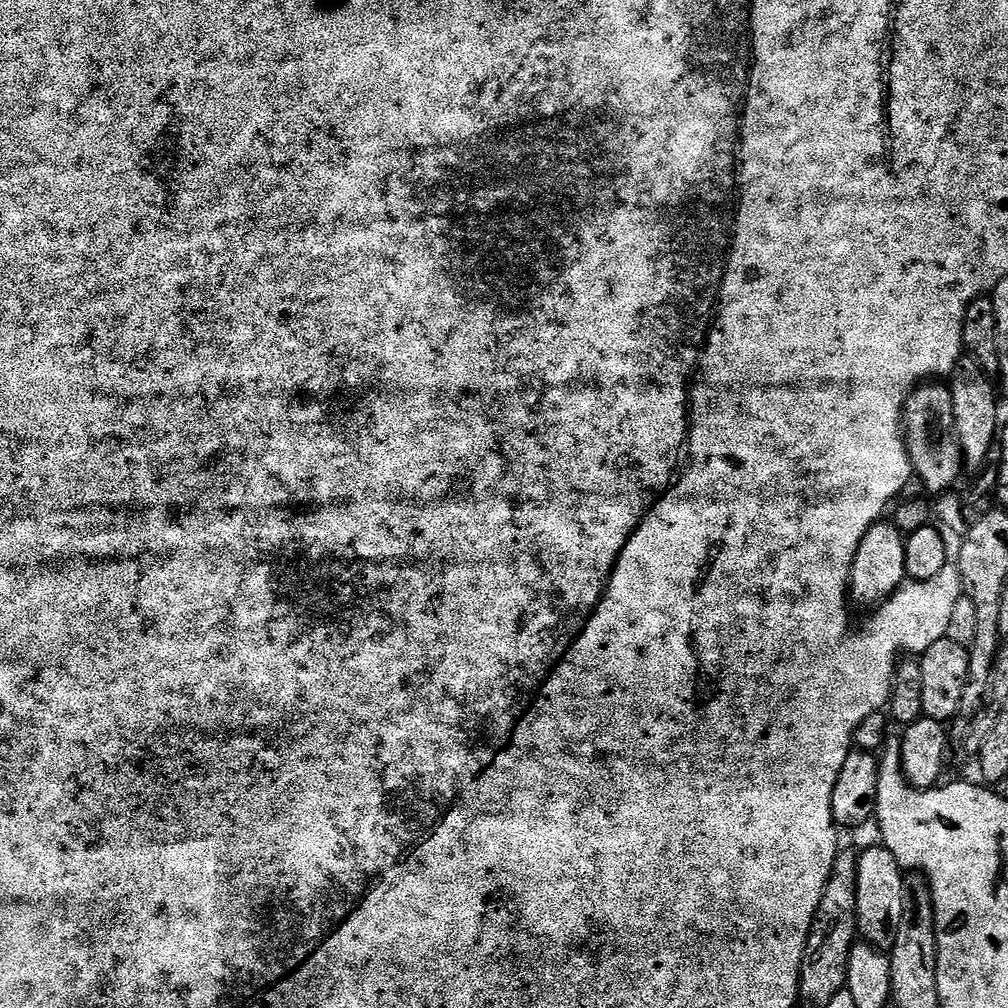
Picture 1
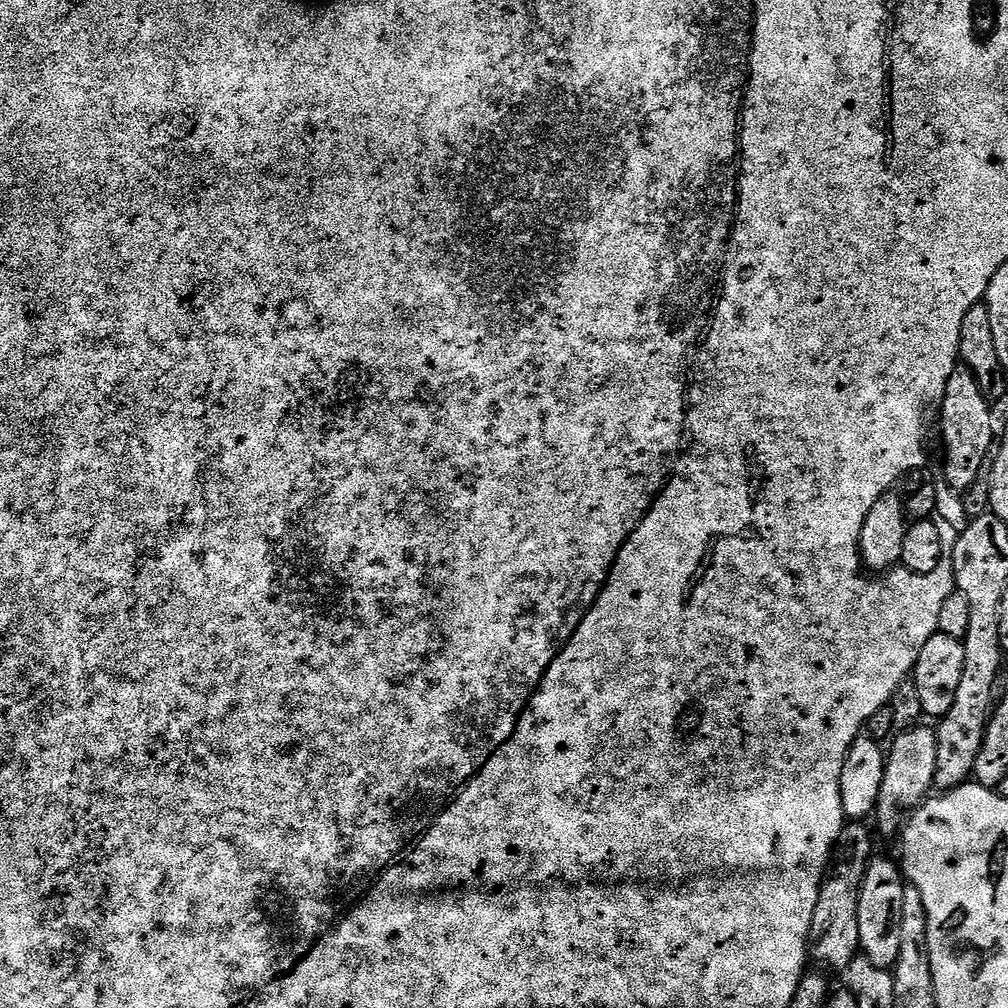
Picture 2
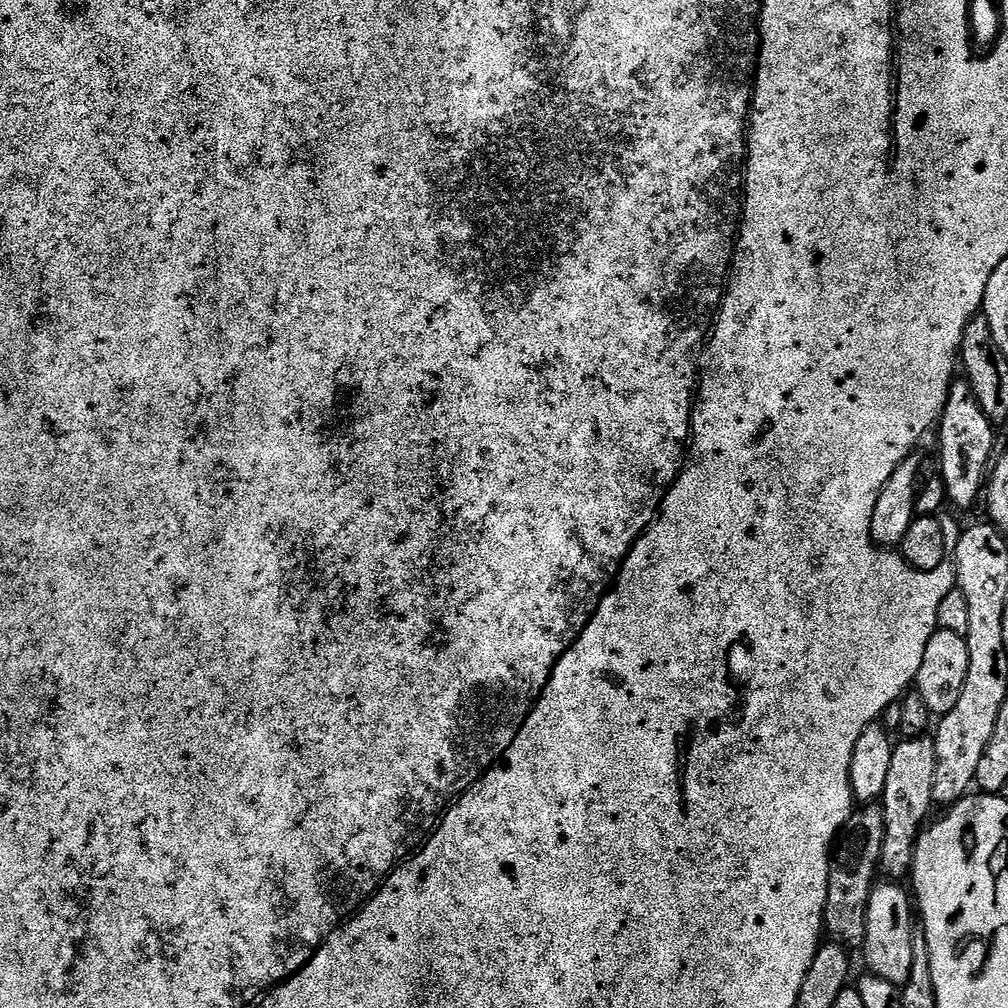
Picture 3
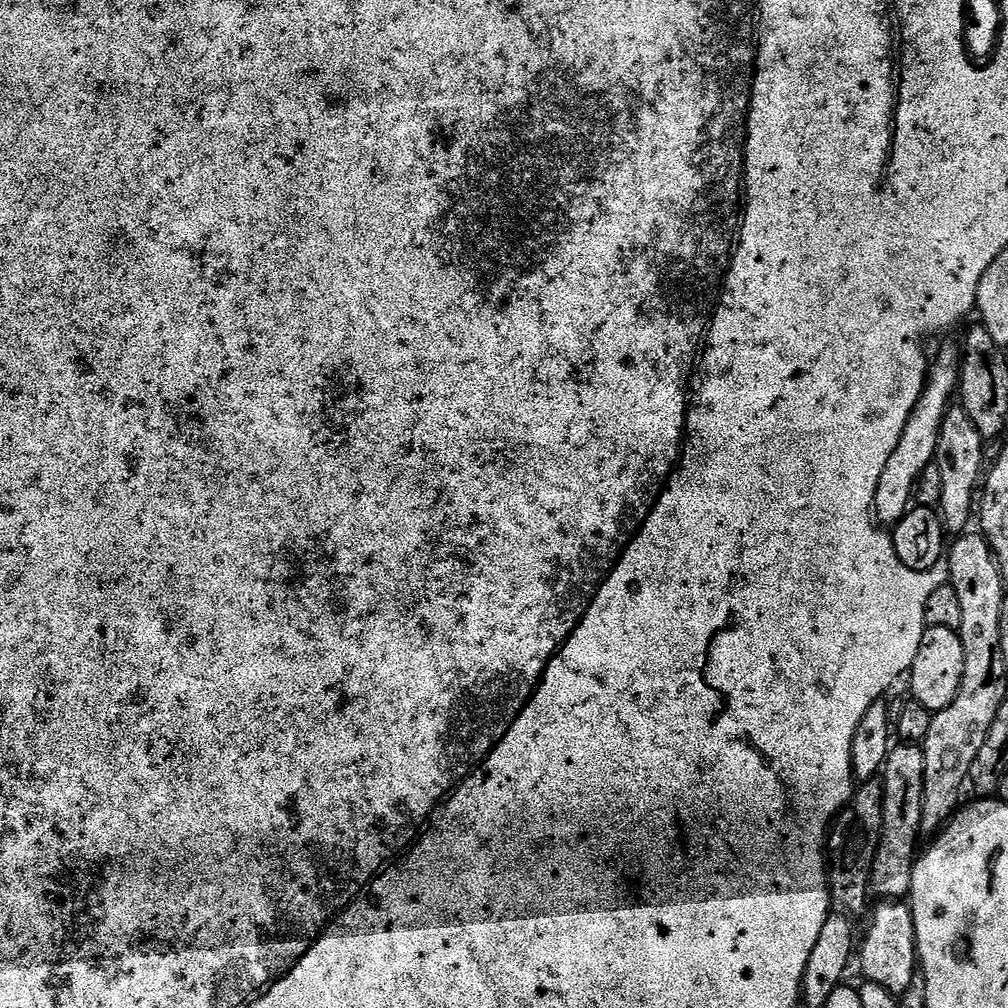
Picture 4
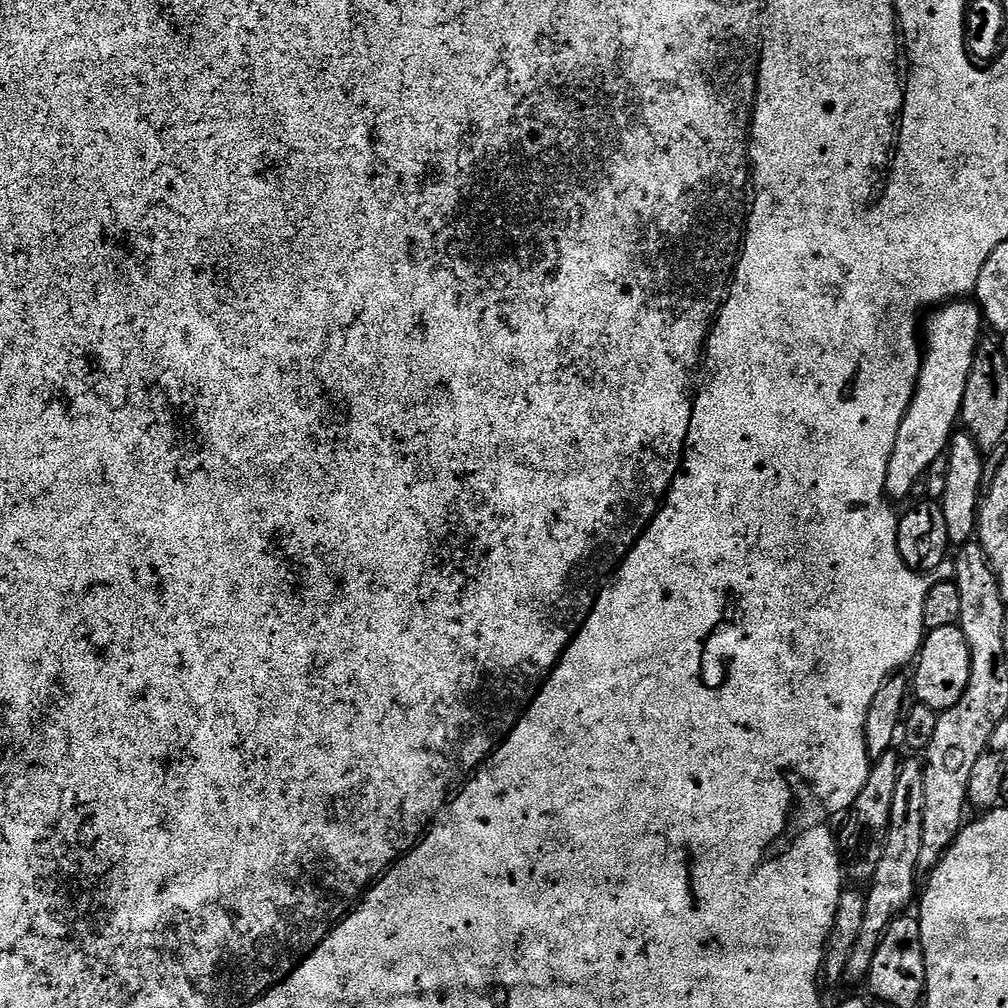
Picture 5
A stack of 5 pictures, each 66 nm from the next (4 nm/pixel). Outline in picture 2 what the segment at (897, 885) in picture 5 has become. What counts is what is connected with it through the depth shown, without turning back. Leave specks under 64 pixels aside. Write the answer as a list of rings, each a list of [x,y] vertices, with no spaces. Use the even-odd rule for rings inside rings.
[[[919,726],[906,729],[905,732],[897,731],[891,737],[891,744],[892,749],[889,747],[886,752],[888,765],[882,778],[882,794],[874,813],[874,821],[876,820],[877,824],[875,827],[880,827],[888,836],[894,835],[895,832],[897,835],[909,813],[924,803],[933,791],[938,770],[938,738],[935,727]]]

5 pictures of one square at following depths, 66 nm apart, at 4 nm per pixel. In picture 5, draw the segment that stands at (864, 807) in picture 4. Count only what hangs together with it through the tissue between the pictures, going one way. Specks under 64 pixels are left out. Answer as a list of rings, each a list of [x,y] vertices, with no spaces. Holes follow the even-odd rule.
[[[889,750],[884,755],[875,757],[866,778],[866,786],[862,786],[858,798],[843,817],[845,820],[840,832],[838,828],[838,847],[845,865],[857,864],[868,870],[880,861],[884,841],[888,839],[888,825],[892,823],[894,790],[898,786],[902,767],[901,757],[896,757],[894,753],[895,751]]]

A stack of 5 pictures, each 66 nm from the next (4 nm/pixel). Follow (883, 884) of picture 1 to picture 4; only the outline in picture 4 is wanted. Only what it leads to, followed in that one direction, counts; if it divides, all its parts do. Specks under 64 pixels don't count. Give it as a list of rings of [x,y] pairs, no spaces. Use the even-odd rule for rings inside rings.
[[[884,902],[872,918],[872,925],[868,928],[868,937],[863,937],[862,947],[858,952],[858,964],[864,967],[864,972],[871,983],[882,986],[894,994],[903,994],[912,989],[918,980],[918,953],[916,950],[916,927],[912,917],[912,909],[904,902]]]

